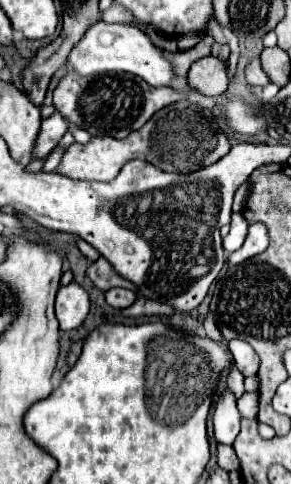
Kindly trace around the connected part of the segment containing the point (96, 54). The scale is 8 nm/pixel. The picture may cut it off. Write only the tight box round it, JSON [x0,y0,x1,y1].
[67,20,175,86]

